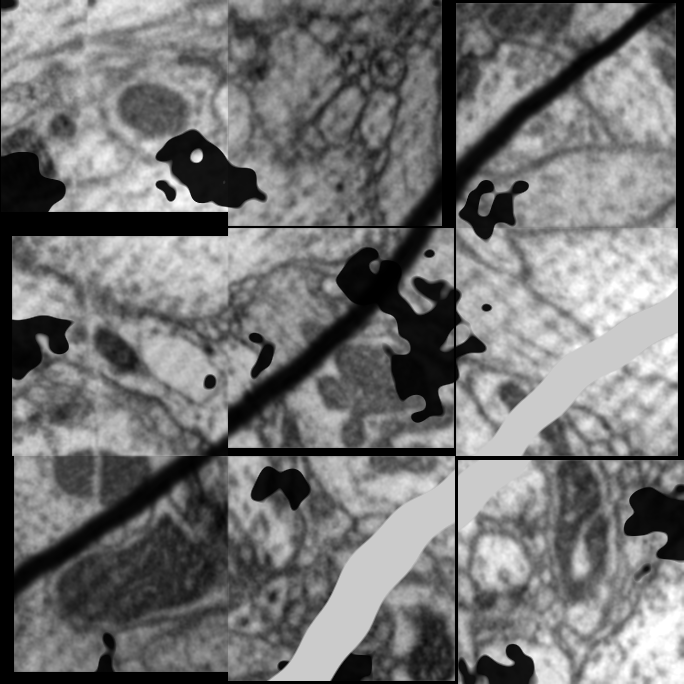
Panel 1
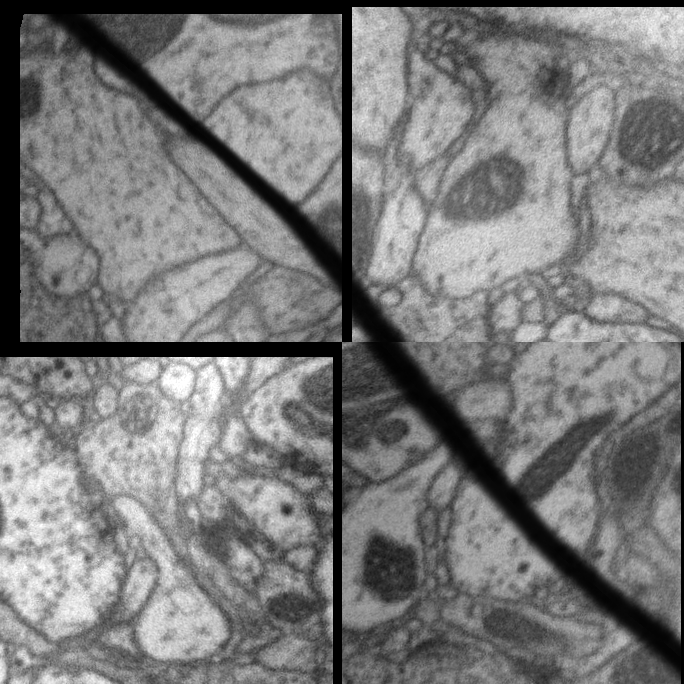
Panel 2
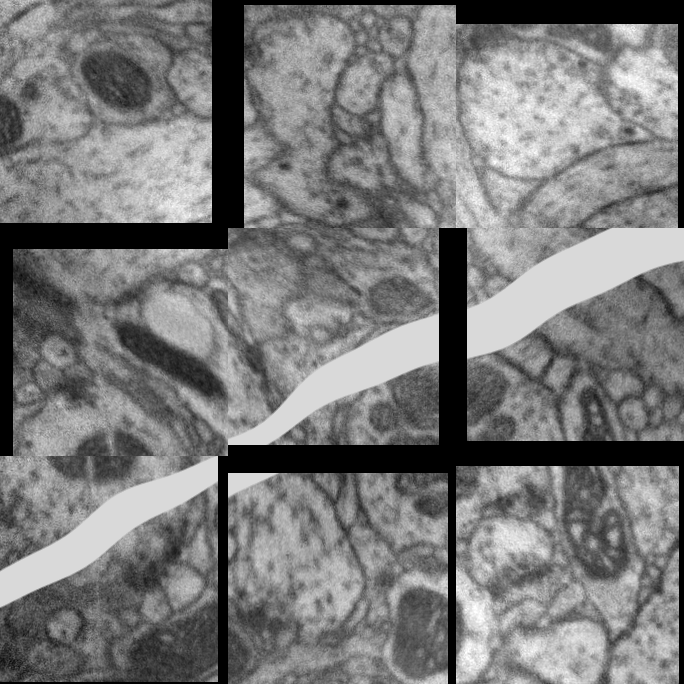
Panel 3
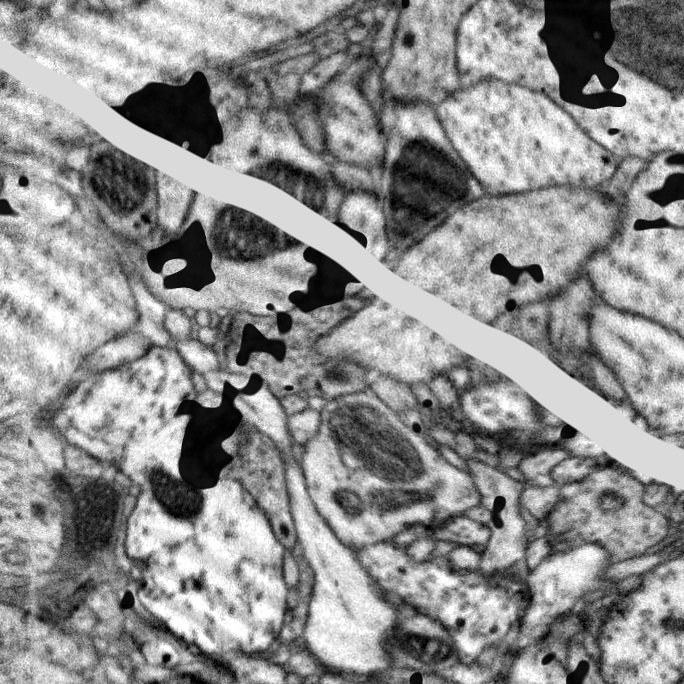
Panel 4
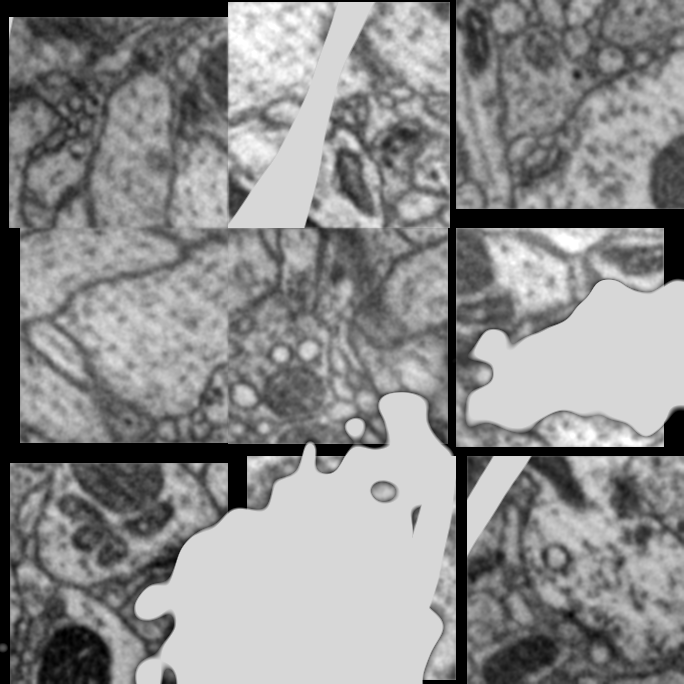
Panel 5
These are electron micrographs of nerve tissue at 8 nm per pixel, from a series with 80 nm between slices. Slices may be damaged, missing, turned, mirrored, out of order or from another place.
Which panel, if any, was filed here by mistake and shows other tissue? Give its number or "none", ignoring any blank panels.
none

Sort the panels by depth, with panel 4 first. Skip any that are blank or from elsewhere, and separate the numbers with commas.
4, 2, 5, 3, 1

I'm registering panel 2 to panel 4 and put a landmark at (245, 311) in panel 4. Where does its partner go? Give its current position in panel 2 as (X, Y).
(478, 293)

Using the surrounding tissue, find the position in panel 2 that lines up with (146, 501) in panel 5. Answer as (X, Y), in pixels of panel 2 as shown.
(317, 403)

